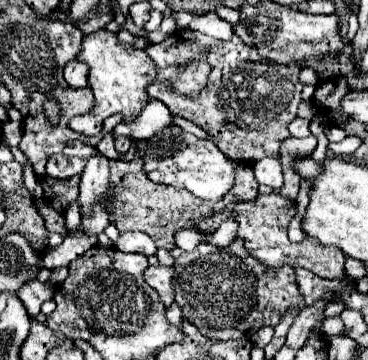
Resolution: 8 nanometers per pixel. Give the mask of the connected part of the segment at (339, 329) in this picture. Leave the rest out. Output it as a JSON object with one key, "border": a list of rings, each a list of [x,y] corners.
{"border":[[[334,316],[324,320],[322,325],[322,334],[327,338],[333,335],[339,335],[344,331],[344,323],[340,316]]]}

